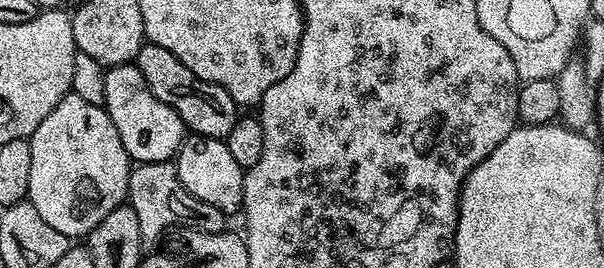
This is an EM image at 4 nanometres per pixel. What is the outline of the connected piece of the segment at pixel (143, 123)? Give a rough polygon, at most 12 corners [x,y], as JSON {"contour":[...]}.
{"contour":[[135,63],[105,71],[102,107],[136,164],[186,135]]}

